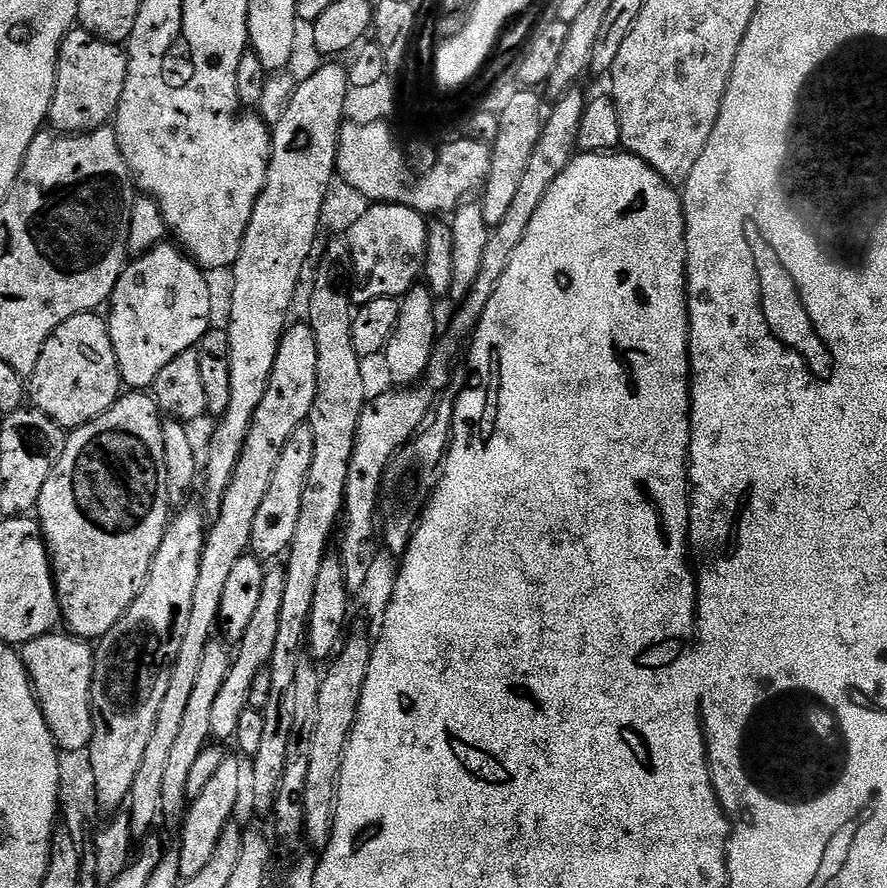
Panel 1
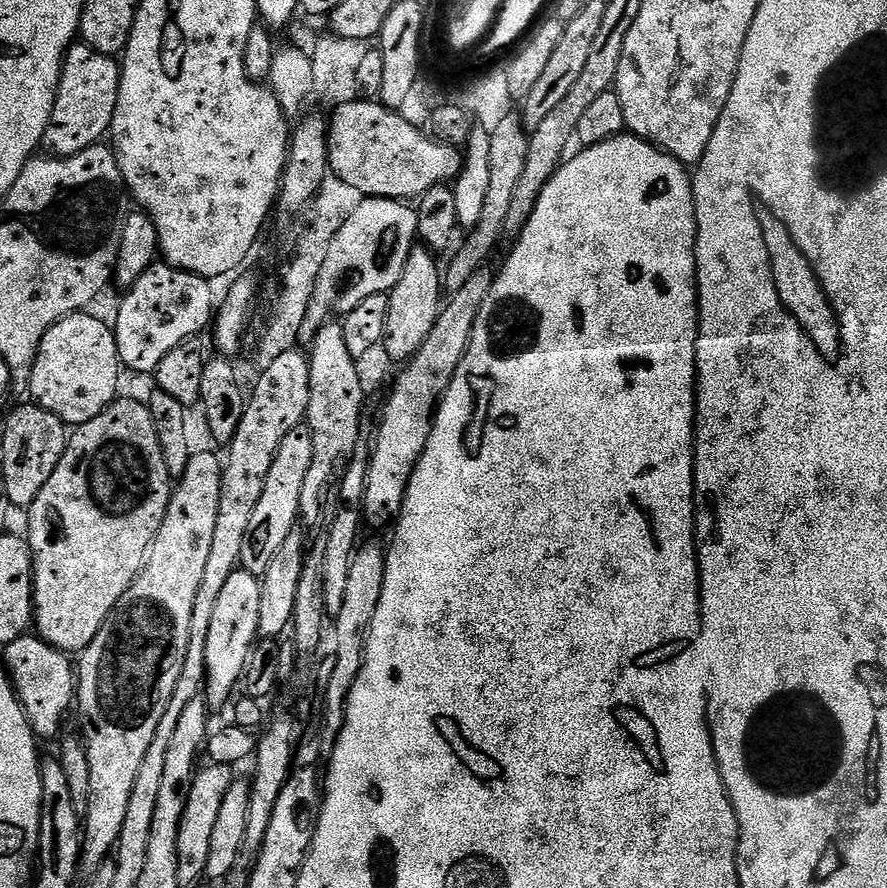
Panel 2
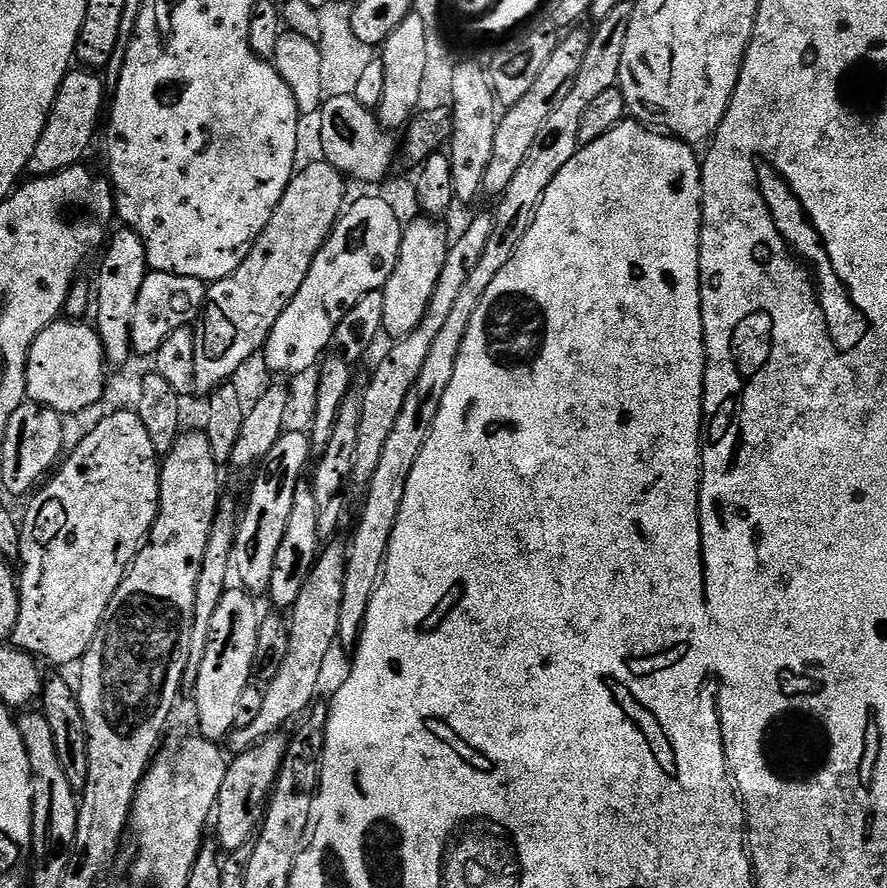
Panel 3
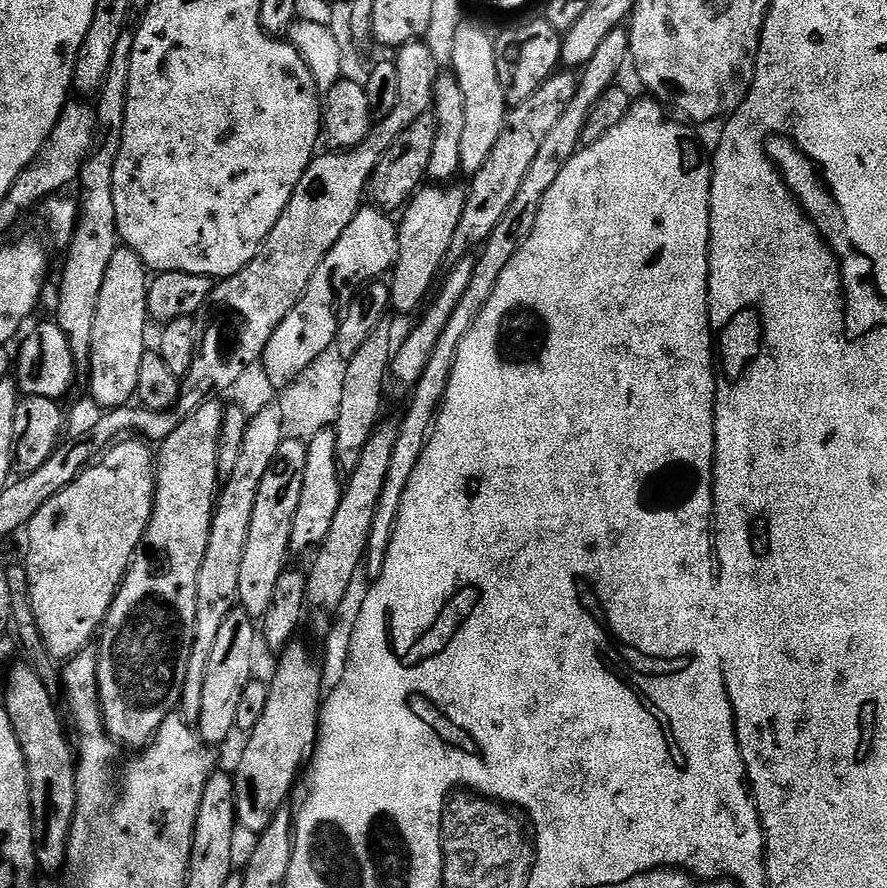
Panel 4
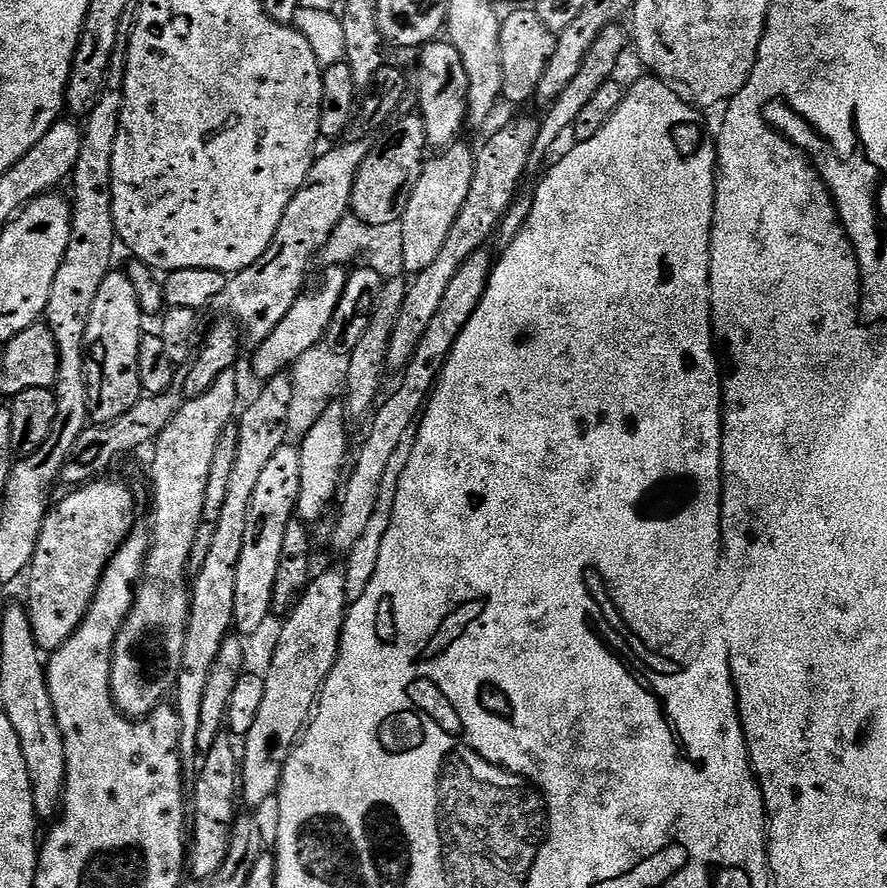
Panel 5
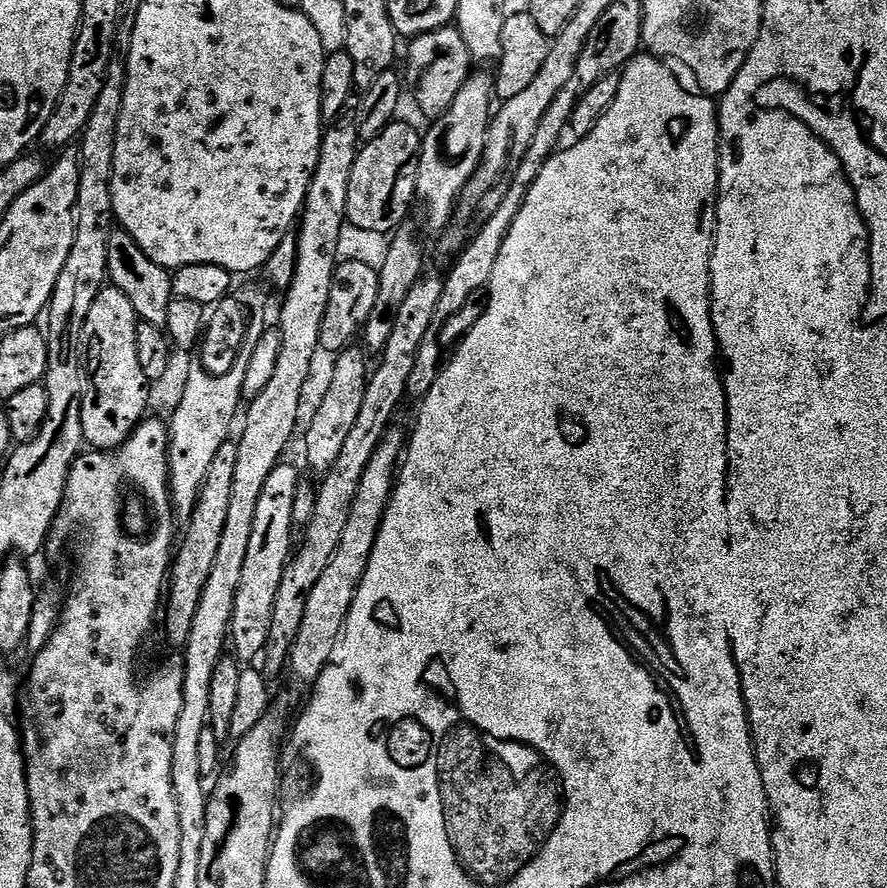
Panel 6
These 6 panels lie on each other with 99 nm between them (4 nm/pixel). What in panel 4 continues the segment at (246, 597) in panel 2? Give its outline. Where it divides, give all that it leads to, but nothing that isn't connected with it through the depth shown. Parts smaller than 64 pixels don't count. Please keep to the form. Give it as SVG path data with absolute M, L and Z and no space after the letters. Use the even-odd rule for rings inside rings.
M241 608L233 609L218 630L203 678L202 705L199 706L199 718L196 721L197 735L209 746L216 746L216 743L224 741L235 731L238 701L253 675L252 654L255 638L257 641L255 623Z

